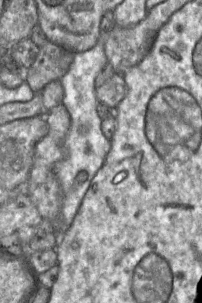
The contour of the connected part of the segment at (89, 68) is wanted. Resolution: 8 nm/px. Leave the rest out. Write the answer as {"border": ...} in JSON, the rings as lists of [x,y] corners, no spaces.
{"border":[[[102,31],[98,42],[91,49],[75,53],[69,70],[60,79],[64,90],[62,104],[70,114],[71,125],[63,142],[64,157],[54,165],[54,174],[63,193],[60,216],[55,223],[57,235],[64,234],[71,225],[93,177],[103,165],[111,148],[111,140],[104,136],[101,129],[102,119],[97,113],[99,101],[95,86],[97,75],[108,63],[104,47],[110,31]]]}

